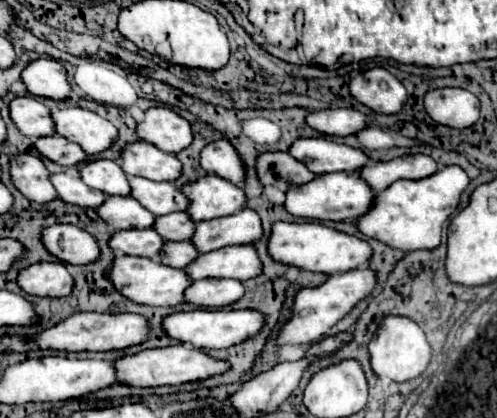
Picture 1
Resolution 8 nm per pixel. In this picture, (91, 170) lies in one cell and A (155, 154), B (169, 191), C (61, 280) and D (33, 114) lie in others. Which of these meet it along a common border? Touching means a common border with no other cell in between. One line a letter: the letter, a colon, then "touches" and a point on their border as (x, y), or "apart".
A: touches (123, 169)
B: touches (129, 185)
C: apart
D: apart

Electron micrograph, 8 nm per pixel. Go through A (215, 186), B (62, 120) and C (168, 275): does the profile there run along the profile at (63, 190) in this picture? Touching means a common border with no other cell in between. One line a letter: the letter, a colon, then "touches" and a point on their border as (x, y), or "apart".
A: apart
B: apart
C: apart

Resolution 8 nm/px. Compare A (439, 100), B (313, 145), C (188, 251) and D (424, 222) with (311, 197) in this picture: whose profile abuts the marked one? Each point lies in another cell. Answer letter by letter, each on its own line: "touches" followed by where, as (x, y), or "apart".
A: apart
B: touches (339, 170)
C: apart
D: touches (368, 210)

